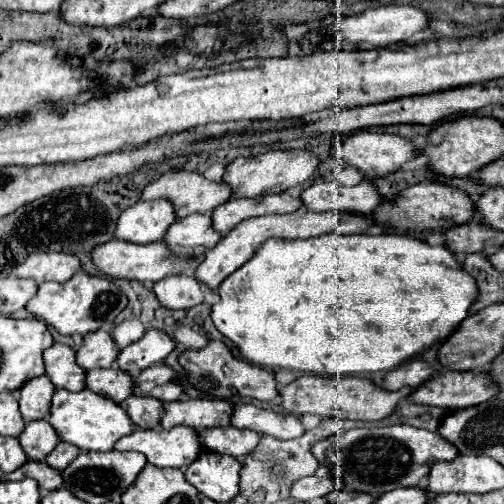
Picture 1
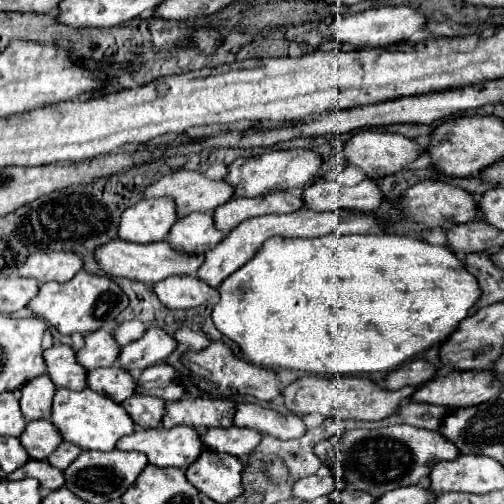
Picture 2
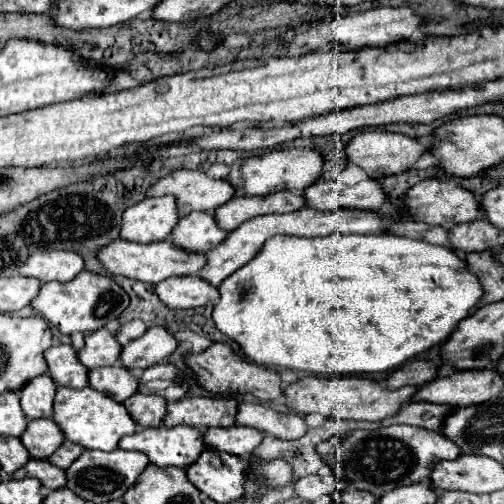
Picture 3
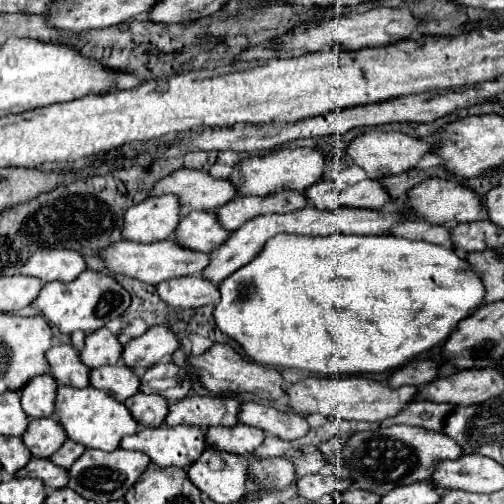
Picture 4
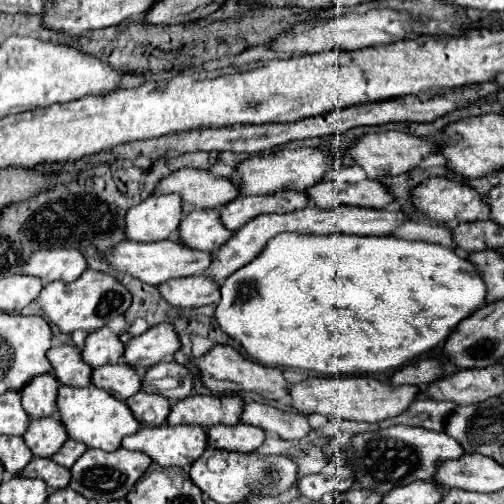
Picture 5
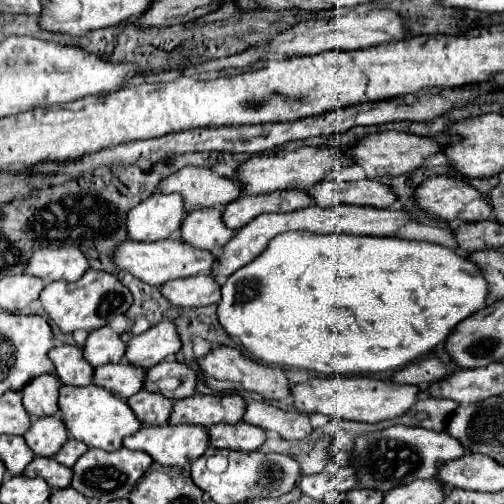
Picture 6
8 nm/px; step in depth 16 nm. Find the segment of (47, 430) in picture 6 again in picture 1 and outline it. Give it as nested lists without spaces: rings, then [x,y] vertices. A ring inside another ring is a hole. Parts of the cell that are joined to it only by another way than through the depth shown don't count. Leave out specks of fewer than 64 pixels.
[[[38,420],[26,424],[24,432],[18,436],[18,442],[26,452],[28,460],[42,462],[58,446],[58,436],[46,420]]]

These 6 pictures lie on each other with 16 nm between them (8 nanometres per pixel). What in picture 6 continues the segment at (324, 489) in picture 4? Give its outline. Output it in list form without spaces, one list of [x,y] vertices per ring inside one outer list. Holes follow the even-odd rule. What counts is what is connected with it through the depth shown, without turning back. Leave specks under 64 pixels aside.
[[[310,474],[302,476],[300,480],[300,492],[304,496],[310,496],[314,500],[322,500],[328,492],[348,492],[356,486],[356,476],[330,476],[330,474]]]

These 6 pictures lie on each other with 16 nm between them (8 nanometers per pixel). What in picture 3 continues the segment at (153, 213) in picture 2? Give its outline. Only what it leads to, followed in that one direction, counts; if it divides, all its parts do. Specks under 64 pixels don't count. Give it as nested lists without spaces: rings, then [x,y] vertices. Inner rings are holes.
[[[172,196],[146,198],[124,212],[120,238],[144,244],[166,240],[178,218],[178,206]]]

